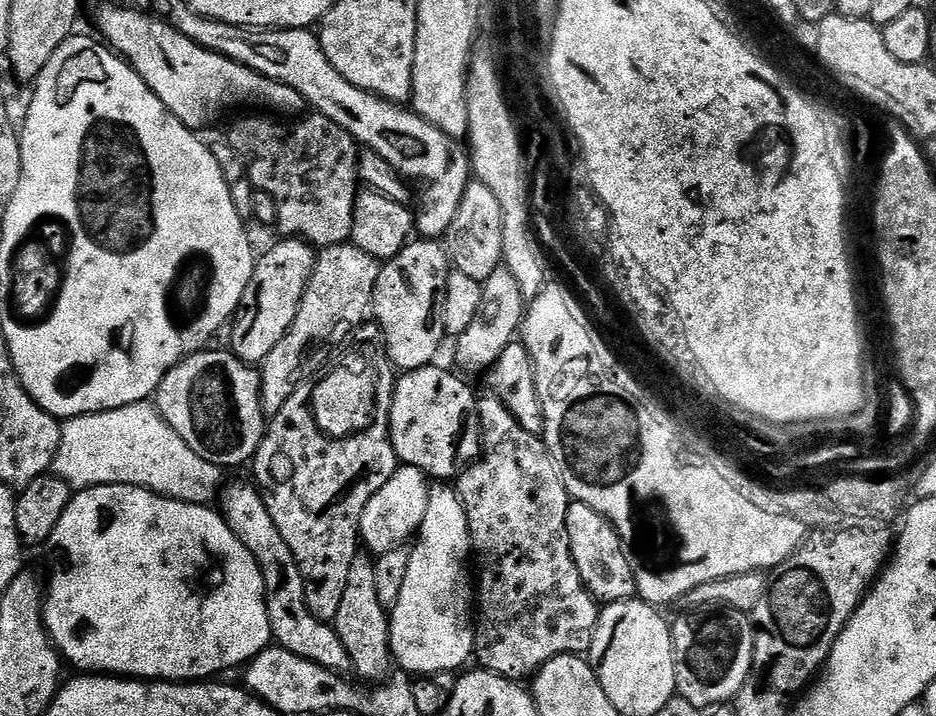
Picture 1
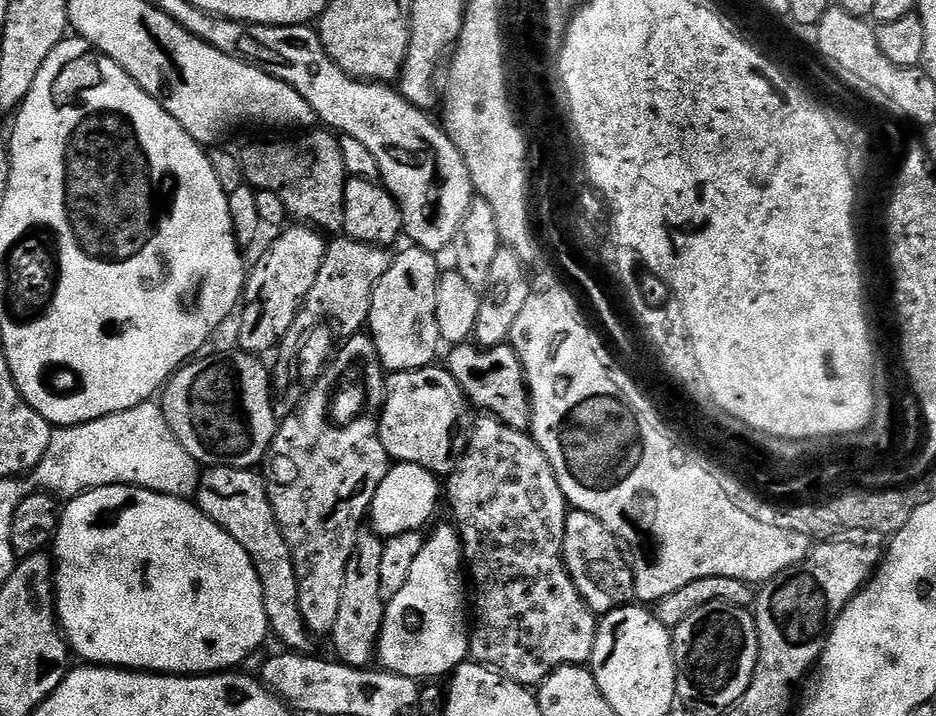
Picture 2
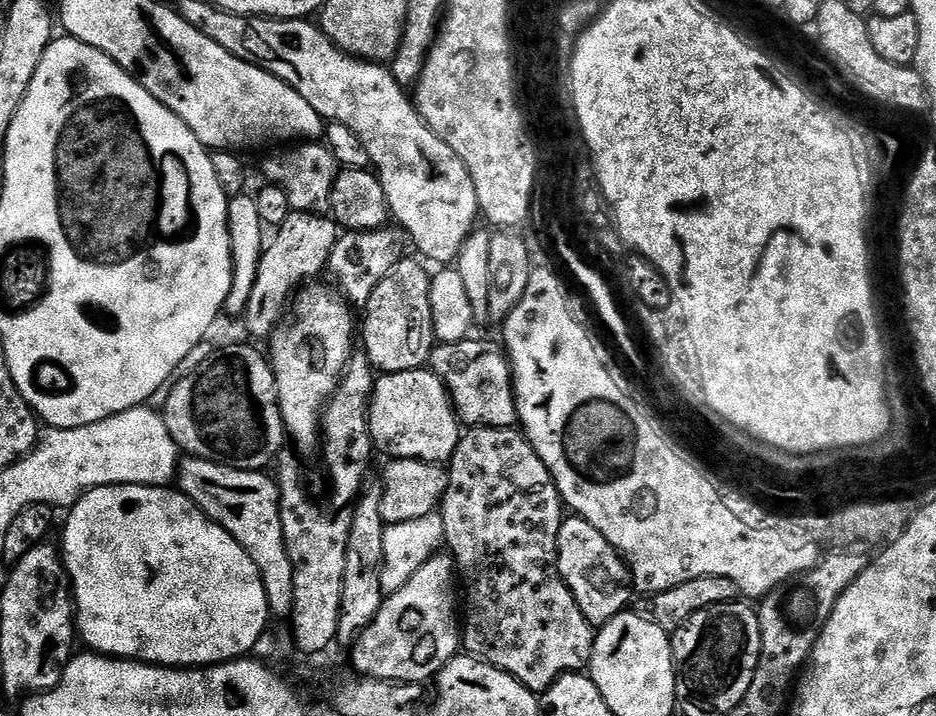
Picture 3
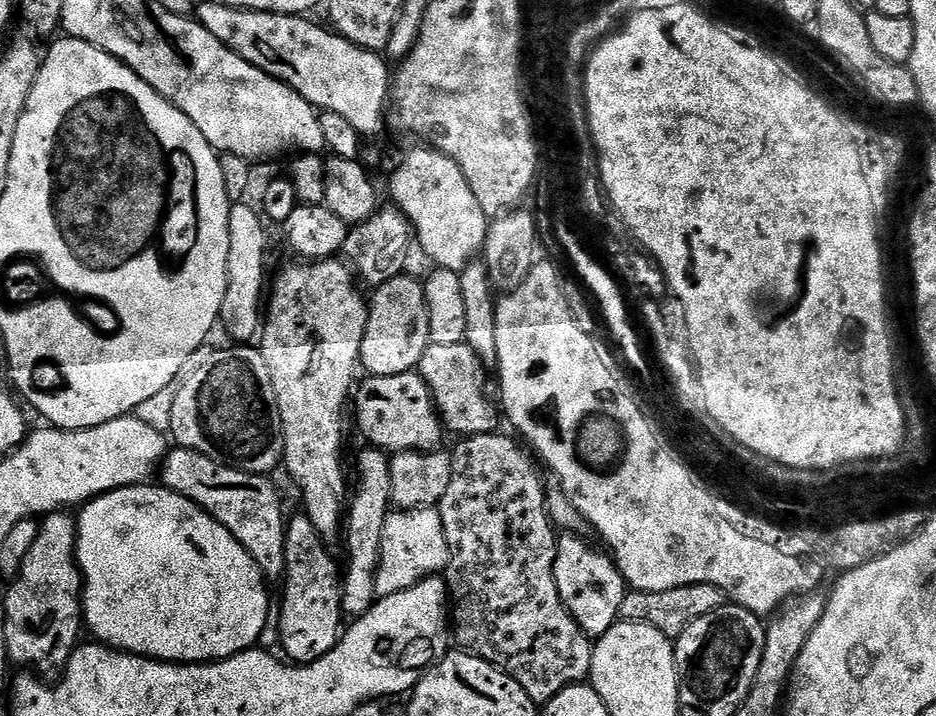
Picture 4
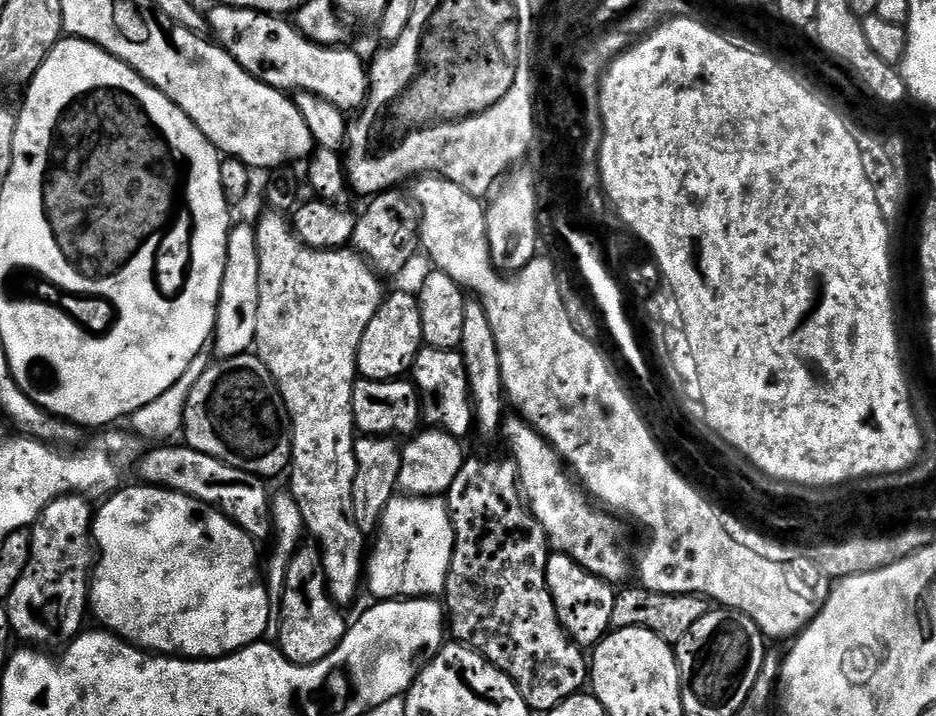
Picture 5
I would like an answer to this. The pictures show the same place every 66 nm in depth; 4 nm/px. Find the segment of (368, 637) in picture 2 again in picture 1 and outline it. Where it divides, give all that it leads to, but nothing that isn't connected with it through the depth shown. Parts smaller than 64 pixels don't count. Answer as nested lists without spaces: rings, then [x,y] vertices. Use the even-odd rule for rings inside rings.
[[[360,554],[350,566],[334,627],[352,663],[351,671],[357,672],[362,679],[369,680],[369,685],[379,686],[393,675],[391,672],[394,672],[394,661],[388,629],[389,613],[386,611],[386,604],[384,608],[383,602],[377,597],[376,568],[371,562],[373,563],[367,555]]]

